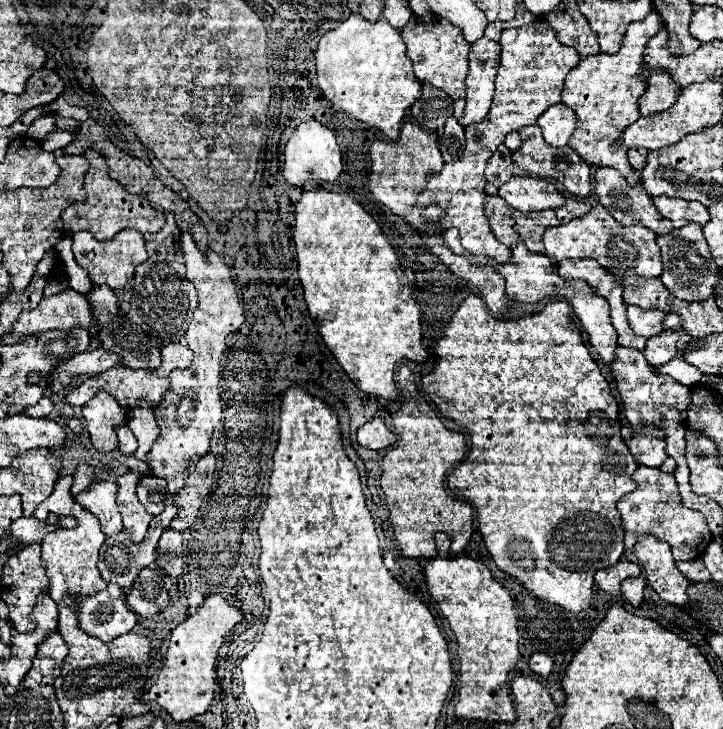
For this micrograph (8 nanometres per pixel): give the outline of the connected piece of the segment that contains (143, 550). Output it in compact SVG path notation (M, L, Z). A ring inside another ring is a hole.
M175 504L165 506L165 510L163 510L161 514L153 516L153 522L151 522L151 526L149 526L149 540L143 540L141 544L133 544L133 542L129 540L129 532L127 532L127 530L119 532L117 536L109 536L109 538L103 542L101 550L99 550L99 564L97 564L97 568L99 568L99 572L101 572L101 578L103 578L105 582L113 582L113 584L117 584L117 586L121 586L121 588L131 588L131 584L133 584L133 580L137 578L139 570L145 568L145 566L149 566L149 564L157 558L157 556L155 556L155 552L157 552L157 542L159 542L163 530L169 528L169 522L171 522L175 516L177 516L177 506L175 506Z

